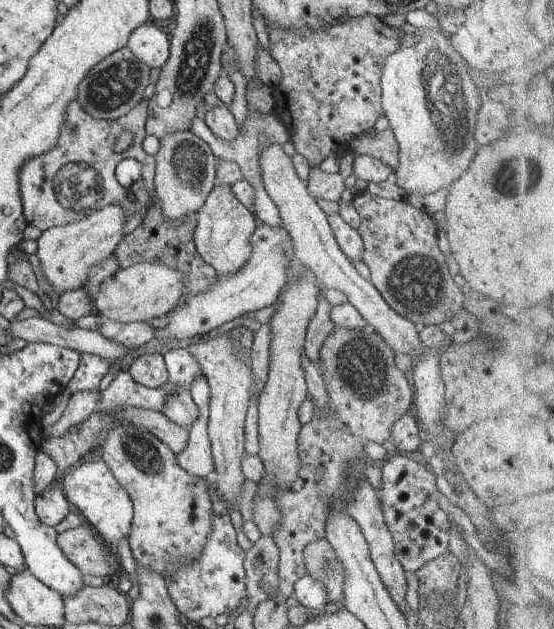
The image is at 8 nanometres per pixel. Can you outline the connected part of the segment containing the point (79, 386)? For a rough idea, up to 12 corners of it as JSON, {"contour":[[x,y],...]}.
{"contour":[[80,353],[80,363],[68,382],[71,394],[98,391],[113,362]]}

